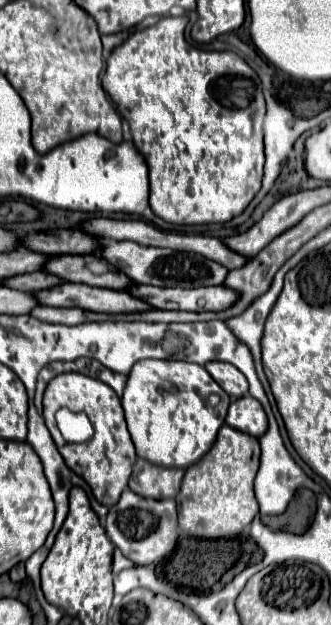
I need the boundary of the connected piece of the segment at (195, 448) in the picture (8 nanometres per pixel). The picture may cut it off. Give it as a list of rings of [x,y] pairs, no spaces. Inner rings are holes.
[[[140,360],[128,374],[121,404],[126,412],[128,432],[140,458],[156,466],[188,468],[212,448],[224,424],[230,396],[200,364],[184,360]],[[210,394],[220,396],[216,406],[208,402]]]

